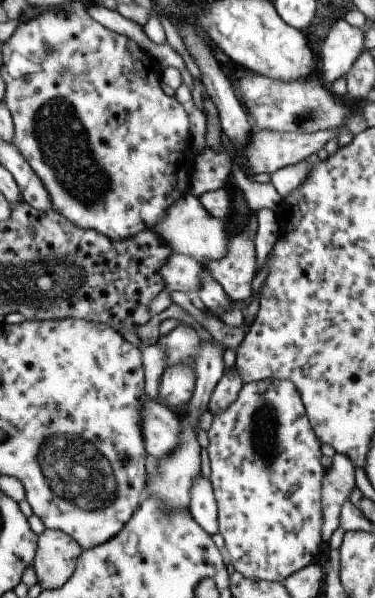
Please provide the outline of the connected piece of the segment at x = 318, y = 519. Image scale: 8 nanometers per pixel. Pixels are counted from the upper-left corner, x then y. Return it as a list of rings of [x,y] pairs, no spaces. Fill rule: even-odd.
[[[269,379],[253,381],[240,391],[238,399],[220,415],[213,415],[213,422],[207,431],[209,438],[208,455],[210,457],[211,480],[214,486],[219,507],[220,534],[225,542],[225,550],[231,556],[231,570],[238,571],[250,579],[262,579],[271,582],[283,582],[300,568],[308,564],[316,564],[318,545],[320,545],[320,529],[322,529],[322,509],[320,479],[325,477],[324,469],[320,467],[320,447],[313,429],[310,429],[309,418],[306,417],[305,406],[302,405],[300,391],[293,382],[288,380]]]

